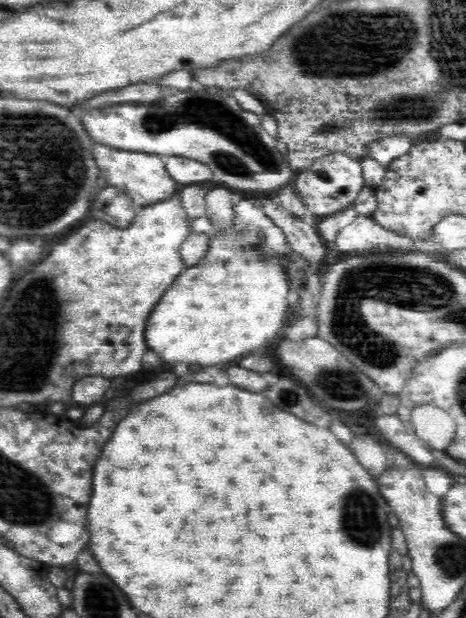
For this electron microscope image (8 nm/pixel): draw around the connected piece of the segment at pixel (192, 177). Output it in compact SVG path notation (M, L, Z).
M165 156L164 160L172 179L183 185L210 183L215 179L212 168L202 161L180 156Z

